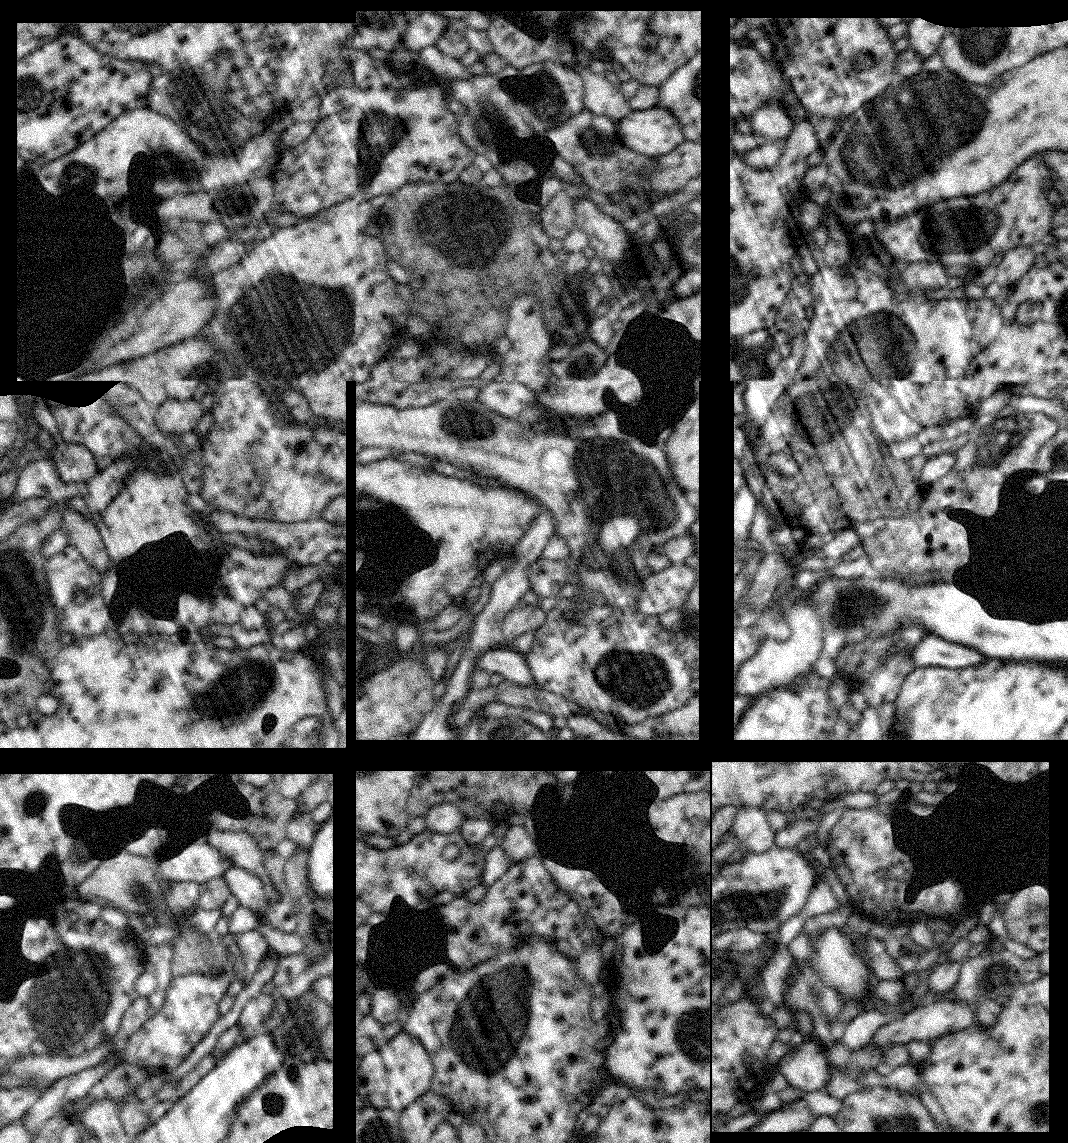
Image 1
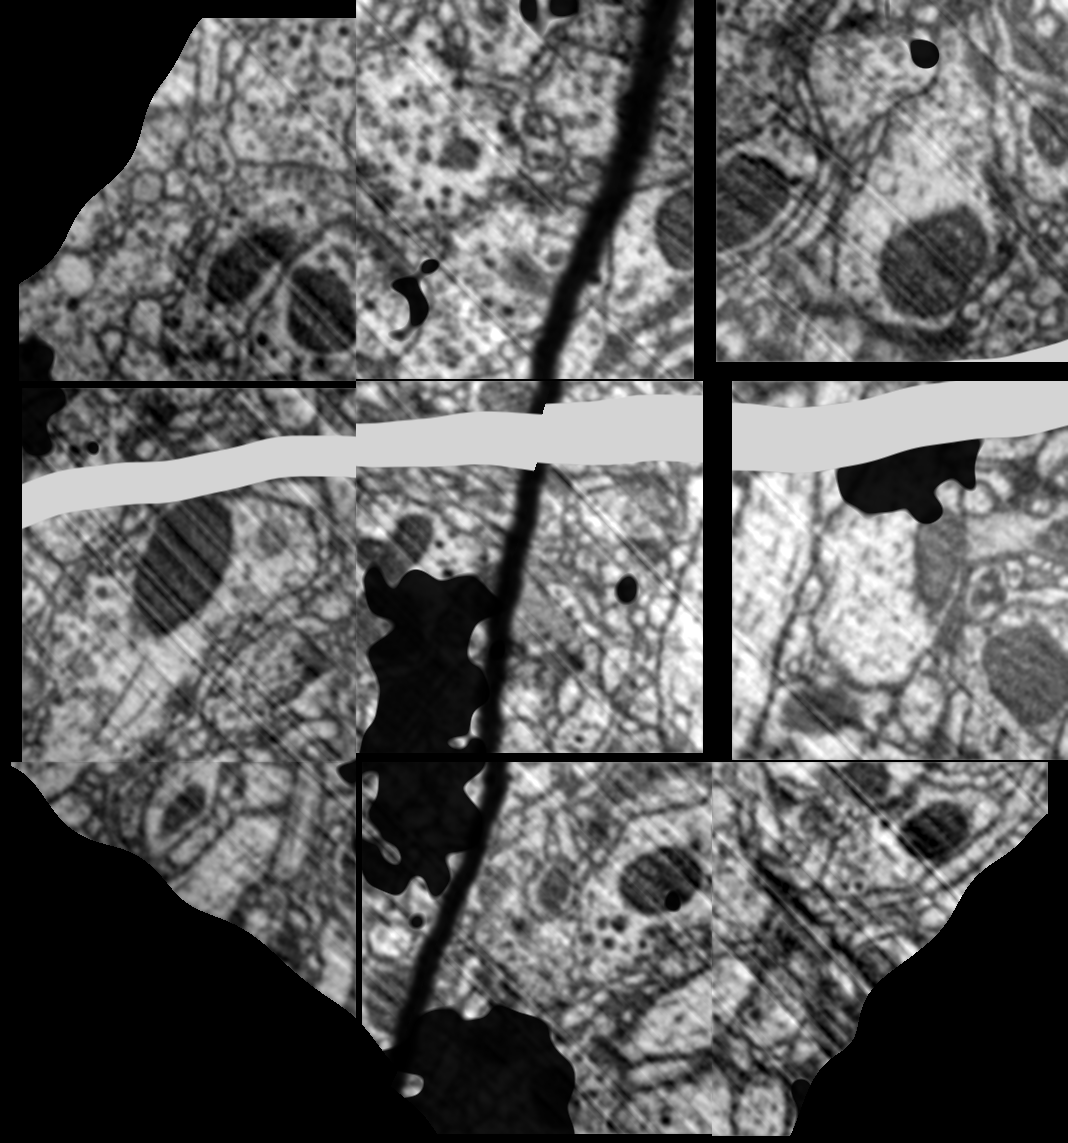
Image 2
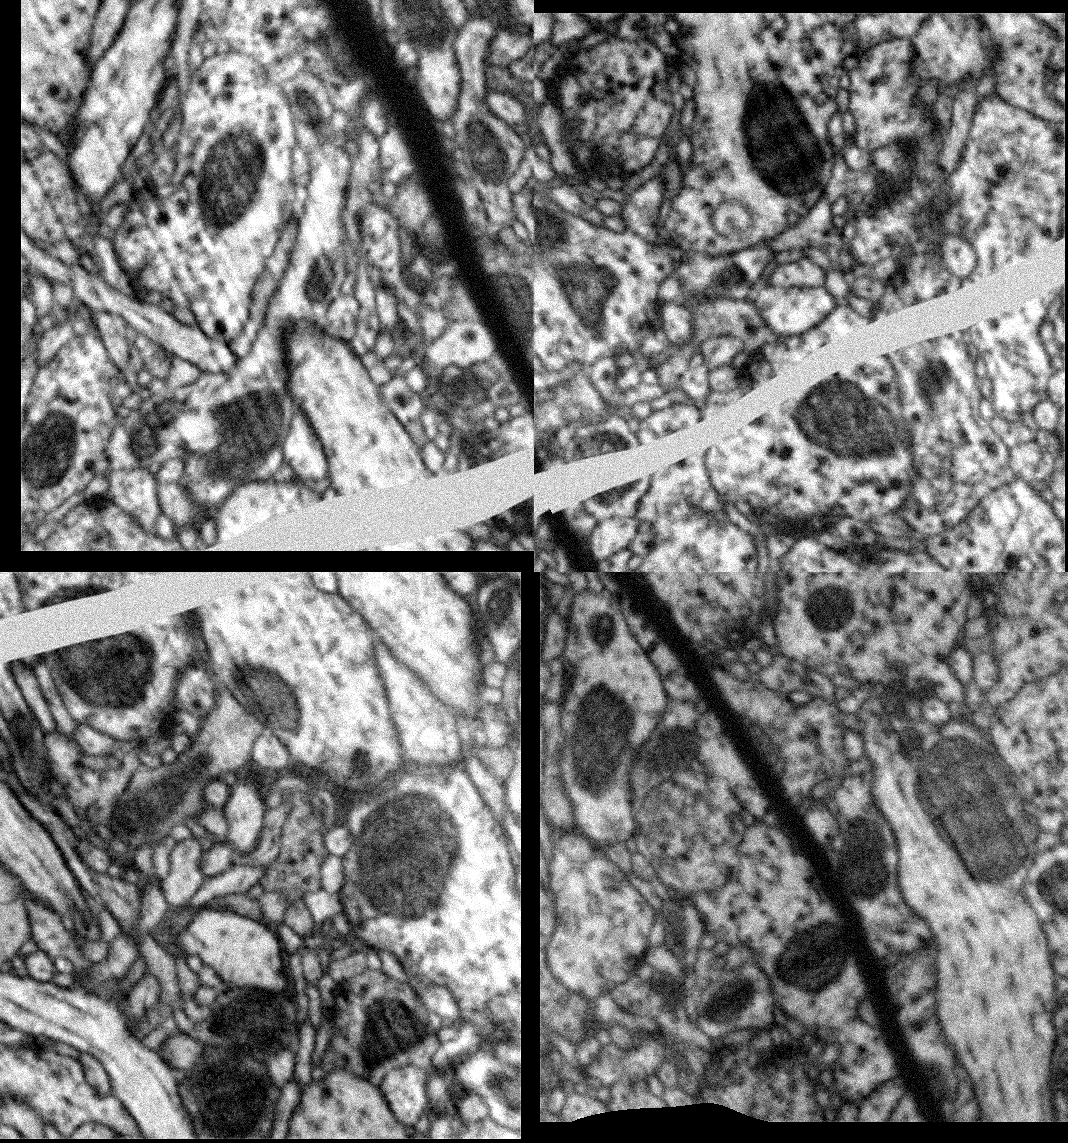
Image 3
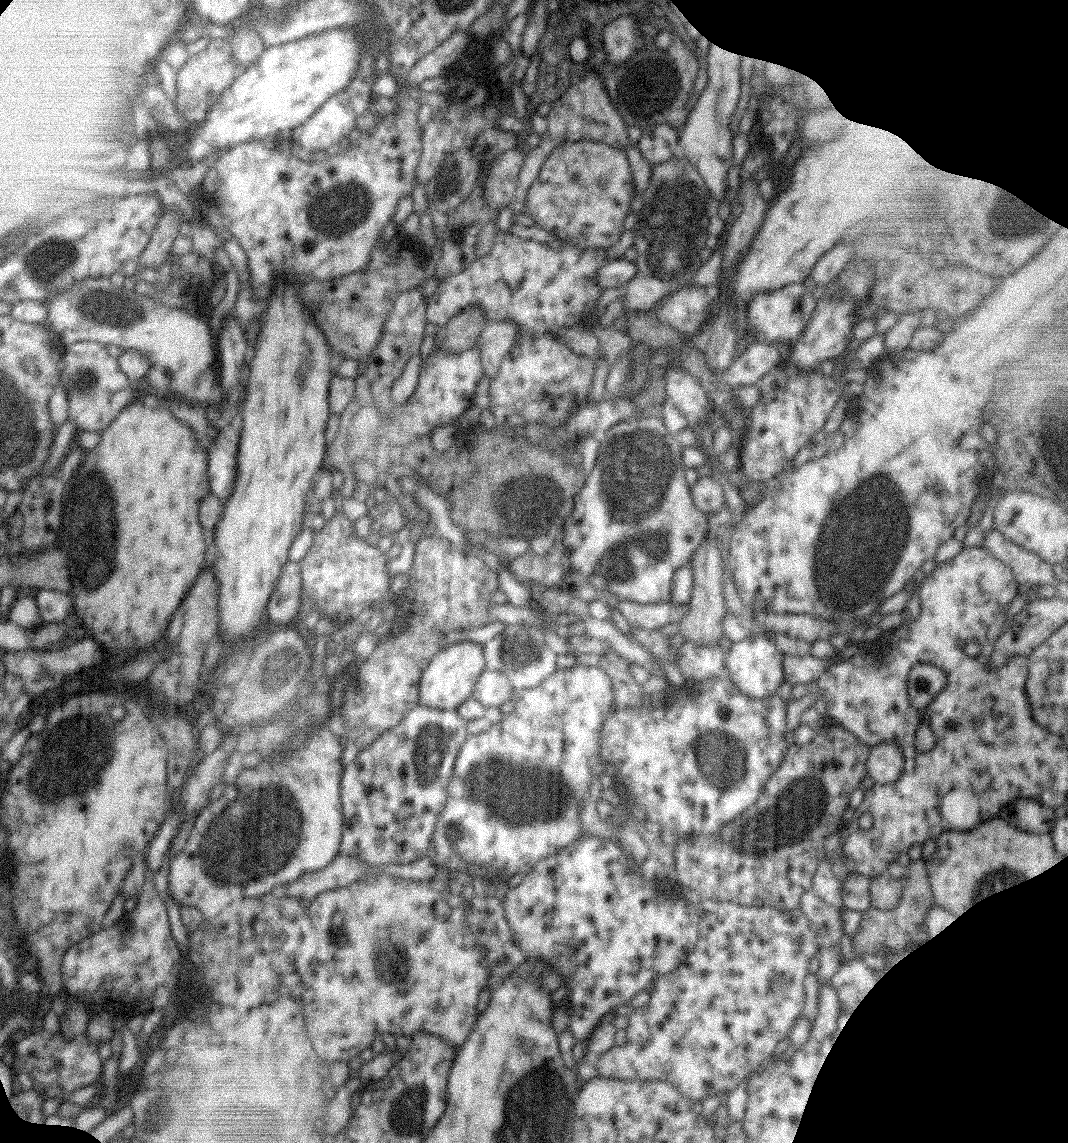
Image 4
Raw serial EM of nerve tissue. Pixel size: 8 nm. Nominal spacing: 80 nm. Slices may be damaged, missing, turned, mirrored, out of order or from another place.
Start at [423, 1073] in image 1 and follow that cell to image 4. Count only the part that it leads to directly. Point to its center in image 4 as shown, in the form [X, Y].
[754, 667]

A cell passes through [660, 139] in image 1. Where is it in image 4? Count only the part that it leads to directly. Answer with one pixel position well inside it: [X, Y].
[449, 680]

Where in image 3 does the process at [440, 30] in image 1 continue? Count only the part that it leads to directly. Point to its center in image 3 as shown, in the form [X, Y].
[678, 322]

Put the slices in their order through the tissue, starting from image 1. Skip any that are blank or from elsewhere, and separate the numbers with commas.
1, 3, 2, 4

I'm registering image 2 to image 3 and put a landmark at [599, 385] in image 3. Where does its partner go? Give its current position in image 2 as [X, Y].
[457, 493]

